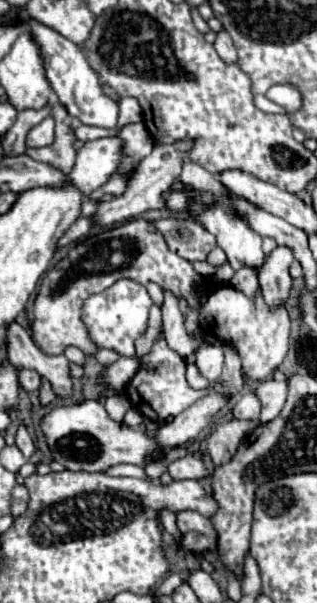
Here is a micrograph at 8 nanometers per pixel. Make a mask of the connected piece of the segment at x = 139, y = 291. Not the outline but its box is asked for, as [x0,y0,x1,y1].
[82,281,152,357]

